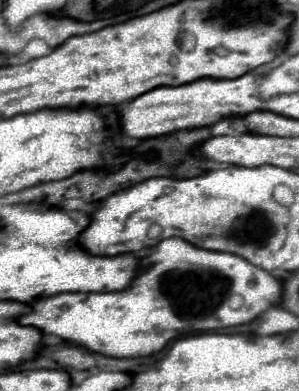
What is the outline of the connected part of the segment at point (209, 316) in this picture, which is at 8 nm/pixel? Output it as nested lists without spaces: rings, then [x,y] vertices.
[[[166,238],[162,240],[158,246],[152,248],[152,254],[142,258],[140,264],[144,266],[144,272],[138,274],[138,278],[132,282],[132,286],[128,290],[122,290],[122,292],[90,292],[90,294],[84,294],[84,292],[76,292],[76,294],[58,294],[58,296],[52,296],[52,298],[40,298],[38,302],[32,304],[32,312],[24,314],[18,322],[24,324],[24,326],[36,326],[40,328],[44,334],[56,334],[68,342],[74,342],[74,344],[80,344],[92,352],[98,352],[98,354],[104,354],[104,356],[112,356],[112,358],[138,358],[138,356],[150,356],[150,354],[156,354],[160,352],[170,340],[176,340],[178,336],[182,334],[190,334],[190,332],[204,332],[204,330],[216,330],[216,328],[230,328],[230,326],[238,326],[238,324],[248,324],[252,322],[254,318],[258,318],[260,314],[264,314],[270,306],[278,306],[282,302],[280,294],[282,294],[282,282],[278,278],[274,278],[270,272],[266,270],[260,270],[258,266],[252,266],[248,260],[236,256],[236,254],[228,254],[228,252],[212,252],[212,250],[204,250],[204,248],[198,248],[198,246],[192,246],[190,242],[184,242],[184,238]]]

